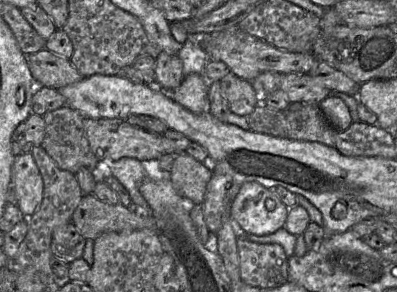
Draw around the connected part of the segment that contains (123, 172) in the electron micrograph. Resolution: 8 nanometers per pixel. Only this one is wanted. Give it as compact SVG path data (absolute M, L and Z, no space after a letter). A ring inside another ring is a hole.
M122 158L117 161L104 159L90 170L95 181L101 182L106 177L115 177L129 192L136 211L150 214L149 206L140 193L140 185L144 179L170 179L170 172L158 168L158 161L139 161L134 158Z

